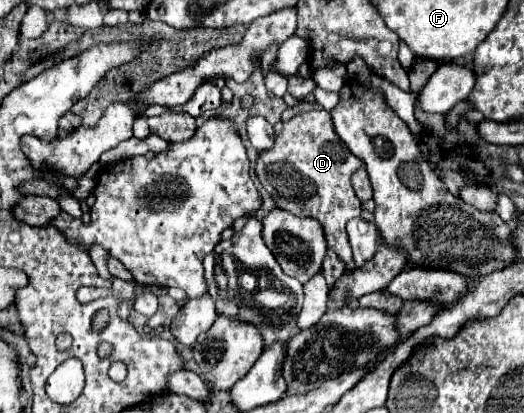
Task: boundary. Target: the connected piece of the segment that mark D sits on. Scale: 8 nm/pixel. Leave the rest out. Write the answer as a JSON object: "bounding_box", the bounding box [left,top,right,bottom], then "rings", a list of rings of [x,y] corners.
{"bounding_box":[255,110,363,270],"rings":[[[325,110],[303,112],[293,116],[289,122],[275,124],[275,144],[273,148],[259,152],[255,164],[263,188],[271,194],[277,206],[291,214],[311,216],[321,222],[329,248],[347,262],[347,270],[355,268],[345,224],[361,214],[361,200],[355,196],[351,186],[351,174],[359,166],[363,166],[363,162],[353,156],[337,136],[331,114]]]}

